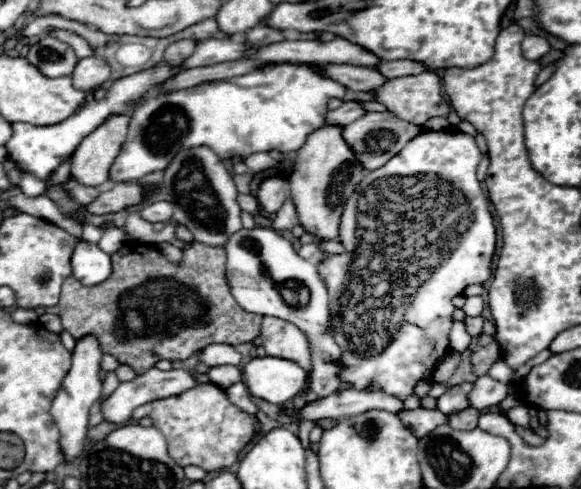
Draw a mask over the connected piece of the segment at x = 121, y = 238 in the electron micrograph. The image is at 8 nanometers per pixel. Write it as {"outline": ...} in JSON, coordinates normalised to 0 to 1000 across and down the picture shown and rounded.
{"outline":[[[176,460],[172,464],[176,472],[179,472],[179,481],[176,481],[176,489],[169,493],[169,505],[179,513],[179,517],[200,517],[210,501],[213,501],[213,493],[217,493],[217,476],[213,476],[213,468],[210,464],[200,464],[200,460]]]}

